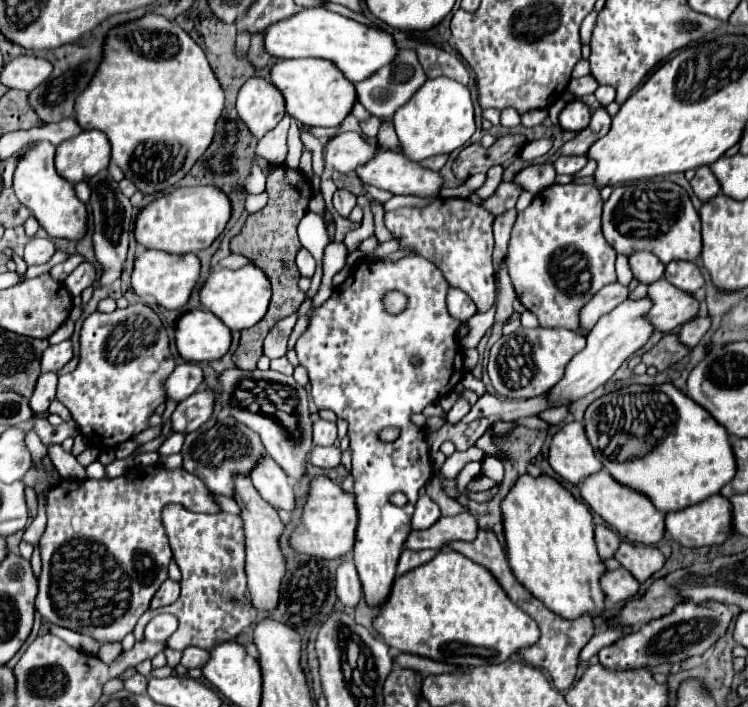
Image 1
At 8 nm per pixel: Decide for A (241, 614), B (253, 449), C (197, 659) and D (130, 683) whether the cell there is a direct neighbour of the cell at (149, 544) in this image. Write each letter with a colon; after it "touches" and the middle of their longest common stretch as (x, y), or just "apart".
A: touches (185, 509)
B: touches (200, 478)
C: apart
D: apart

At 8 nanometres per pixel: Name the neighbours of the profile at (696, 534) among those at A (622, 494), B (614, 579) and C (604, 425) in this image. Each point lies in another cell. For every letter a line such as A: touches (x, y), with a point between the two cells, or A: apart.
A: touches (664, 524)
B: apart
C: touches (693, 504)

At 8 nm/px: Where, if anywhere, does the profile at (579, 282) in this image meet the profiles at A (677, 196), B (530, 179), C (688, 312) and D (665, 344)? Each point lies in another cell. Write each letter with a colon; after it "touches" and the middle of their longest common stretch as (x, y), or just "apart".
A: touches (602, 231)
B: touches (545, 188)
C: apart
D: apart

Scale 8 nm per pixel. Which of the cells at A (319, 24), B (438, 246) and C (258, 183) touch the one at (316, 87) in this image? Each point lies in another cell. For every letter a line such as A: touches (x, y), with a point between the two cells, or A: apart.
A: touches (319, 58)
B: apart
C: apart

